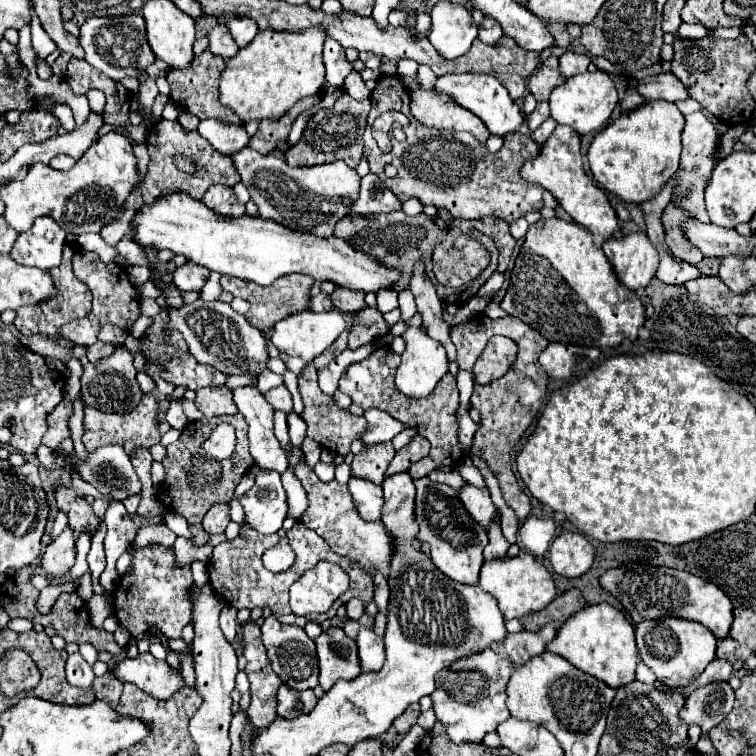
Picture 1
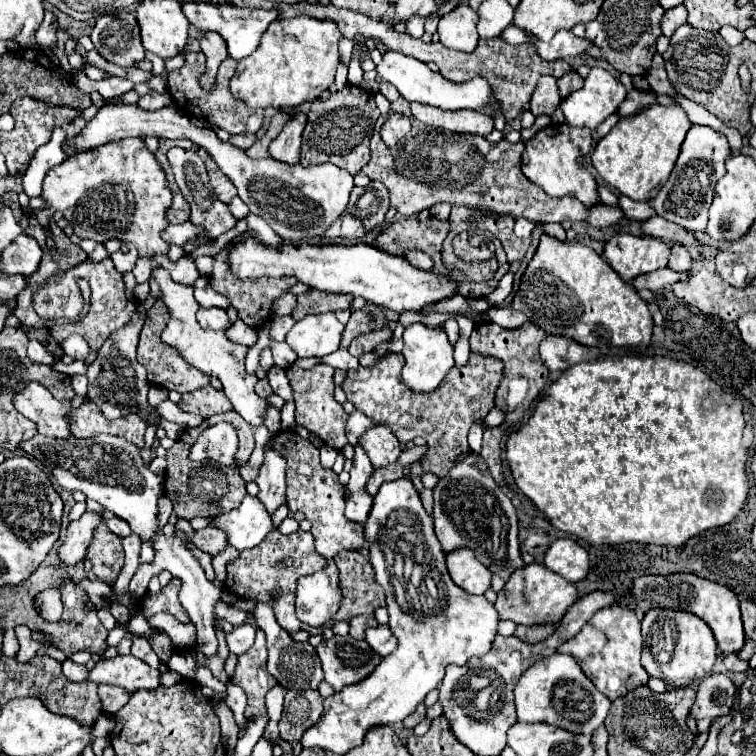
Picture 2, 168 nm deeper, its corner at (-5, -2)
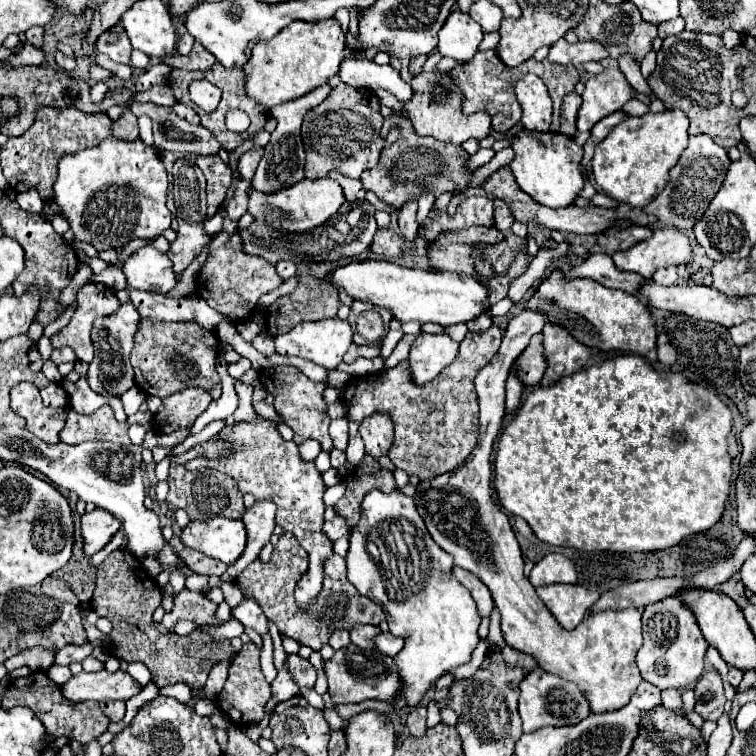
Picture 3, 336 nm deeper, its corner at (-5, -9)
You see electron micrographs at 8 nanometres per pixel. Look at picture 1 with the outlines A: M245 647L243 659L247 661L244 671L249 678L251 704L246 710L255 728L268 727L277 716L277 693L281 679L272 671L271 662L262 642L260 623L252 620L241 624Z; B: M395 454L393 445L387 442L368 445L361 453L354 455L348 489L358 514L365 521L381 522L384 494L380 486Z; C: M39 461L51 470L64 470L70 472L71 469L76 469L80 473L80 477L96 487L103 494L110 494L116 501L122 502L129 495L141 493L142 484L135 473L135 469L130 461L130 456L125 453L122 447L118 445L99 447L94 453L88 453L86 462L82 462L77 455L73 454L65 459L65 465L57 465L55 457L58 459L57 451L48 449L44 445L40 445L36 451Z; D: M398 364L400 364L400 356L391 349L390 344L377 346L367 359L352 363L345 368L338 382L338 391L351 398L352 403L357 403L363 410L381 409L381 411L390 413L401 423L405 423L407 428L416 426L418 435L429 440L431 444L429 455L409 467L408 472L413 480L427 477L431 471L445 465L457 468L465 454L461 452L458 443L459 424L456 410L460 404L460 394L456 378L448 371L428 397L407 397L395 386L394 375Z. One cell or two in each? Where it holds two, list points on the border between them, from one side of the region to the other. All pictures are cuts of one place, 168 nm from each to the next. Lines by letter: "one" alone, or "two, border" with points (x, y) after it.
A: one
B: two, border (352, 476), (371, 481), (379, 486)
C: one
D: one

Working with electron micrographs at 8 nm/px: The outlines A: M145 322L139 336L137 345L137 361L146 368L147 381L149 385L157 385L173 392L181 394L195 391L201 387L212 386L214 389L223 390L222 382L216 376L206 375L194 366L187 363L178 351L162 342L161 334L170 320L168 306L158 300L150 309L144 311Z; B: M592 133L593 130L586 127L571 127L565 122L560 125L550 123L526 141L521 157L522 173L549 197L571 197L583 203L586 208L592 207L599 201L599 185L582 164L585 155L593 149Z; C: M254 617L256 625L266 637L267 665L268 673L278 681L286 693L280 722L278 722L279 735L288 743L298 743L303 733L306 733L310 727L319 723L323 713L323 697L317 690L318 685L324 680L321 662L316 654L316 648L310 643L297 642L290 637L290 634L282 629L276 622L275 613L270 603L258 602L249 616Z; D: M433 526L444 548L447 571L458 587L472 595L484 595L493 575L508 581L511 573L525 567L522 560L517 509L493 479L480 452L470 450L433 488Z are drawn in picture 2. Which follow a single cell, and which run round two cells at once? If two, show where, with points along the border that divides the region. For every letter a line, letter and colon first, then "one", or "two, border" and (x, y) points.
A: one
B: one
C: two, border (286, 690), (288, 688), (316, 690)
D: two, border (447, 554), (455, 548), (467, 547), (493, 574)

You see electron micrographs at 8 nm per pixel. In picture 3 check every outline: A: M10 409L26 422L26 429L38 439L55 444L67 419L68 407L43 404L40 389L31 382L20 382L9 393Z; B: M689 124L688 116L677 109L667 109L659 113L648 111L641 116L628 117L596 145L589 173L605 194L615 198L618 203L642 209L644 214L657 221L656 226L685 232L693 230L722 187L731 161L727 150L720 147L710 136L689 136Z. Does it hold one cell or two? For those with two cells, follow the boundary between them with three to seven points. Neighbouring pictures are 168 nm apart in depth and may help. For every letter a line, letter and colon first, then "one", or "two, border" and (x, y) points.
A: one
B: two, border (689, 136), (687, 146), (669, 170), (668, 180), (664, 187), (641, 208)

